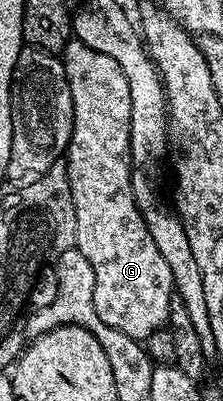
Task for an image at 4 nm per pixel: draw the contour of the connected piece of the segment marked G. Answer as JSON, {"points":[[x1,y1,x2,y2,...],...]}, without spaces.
{"points":[[71,40,65,46,63,61,73,105,73,131,63,161,65,174,71,184,71,200,75,204,75,248,87,256,91,269,95,271,95,312,99,312,99,320,103,320,103,324,111,324,111,328,123,332,129,338,144,340,168,323,175,293,171,270,156,248,132,192,134,166,129,148,131,93,127,76,110,56,76,40]]}

